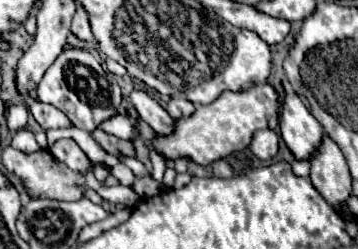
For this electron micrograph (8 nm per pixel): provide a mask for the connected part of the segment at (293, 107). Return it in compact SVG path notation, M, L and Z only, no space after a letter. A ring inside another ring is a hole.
M285 84L279 126L281 126L281 136L287 148L295 154L295 158L309 160L311 152L315 152L315 144L319 144L319 140L323 138L321 124L305 108L301 98L289 84Z

